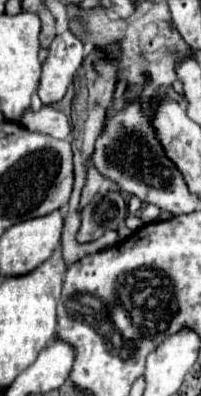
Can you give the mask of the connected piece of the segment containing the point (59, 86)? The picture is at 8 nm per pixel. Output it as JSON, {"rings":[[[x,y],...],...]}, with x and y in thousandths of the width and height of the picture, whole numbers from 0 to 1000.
{"rings":[[[323,76],[244,116],[244,146],[214,162],[194,247],[214,263],[254,263],[313,247],[333,217],[363,207],[383,172],[423,141],[413,106],[353,81]]]}

